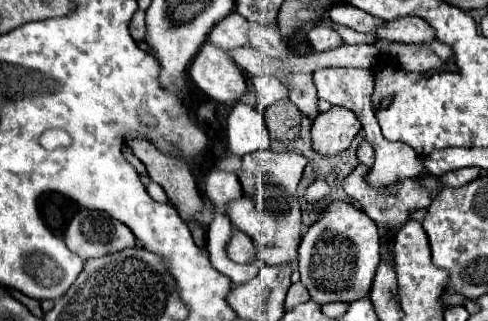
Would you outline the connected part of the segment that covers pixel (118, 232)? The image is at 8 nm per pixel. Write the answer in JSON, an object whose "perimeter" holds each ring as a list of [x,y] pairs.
{"perimeter":[[[80,209],[72,217],[64,241],[68,249],[84,261],[136,247],[136,237],[124,223],[116,221],[108,213],[90,209]]]}

